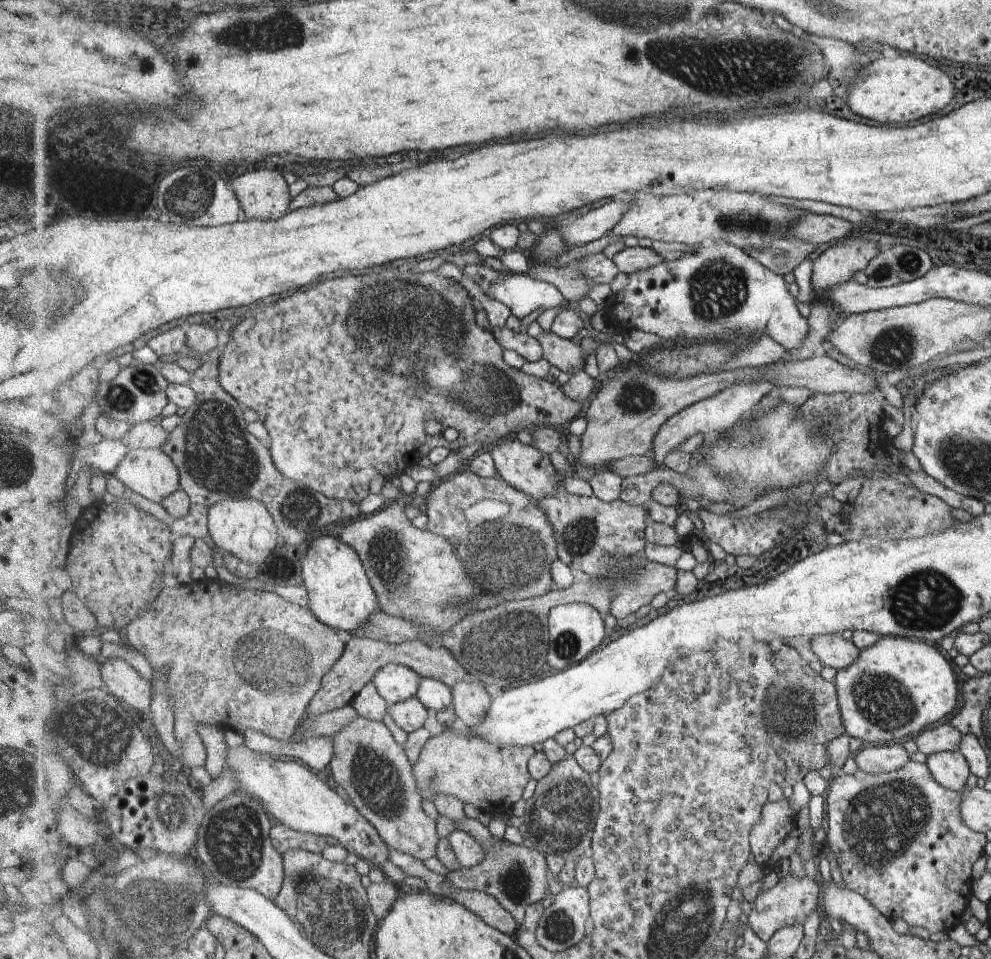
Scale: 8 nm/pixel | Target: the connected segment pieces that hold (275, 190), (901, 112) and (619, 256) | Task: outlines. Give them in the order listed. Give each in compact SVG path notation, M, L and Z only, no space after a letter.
M257 170L233 180L247 219L279 220L289 212L292 198L283 175L277 170Z
M901 53L893 59L879 56L861 70L851 88L851 108L879 124L907 124L927 114L939 112L953 98L953 84L945 72L915 56Z
M651 246L647 247L624 247L620 253L617 253L613 260L620 268L622 275L632 275L633 273L644 271L659 266L665 260Z

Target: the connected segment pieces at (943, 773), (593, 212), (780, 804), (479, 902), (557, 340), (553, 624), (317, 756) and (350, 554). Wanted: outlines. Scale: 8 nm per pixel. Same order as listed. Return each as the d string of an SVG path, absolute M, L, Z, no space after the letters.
M941 751L926 756L925 766L942 787L959 793L964 788L970 769L958 751Z
M627 200L607 202L591 209L573 224L561 227L560 231L569 246L587 244L601 236L609 235L627 211L631 211L633 205Z
M788 799L773 802L767 801L762 810L762 817L750 832L750 843L755 862L765 867L775 847L791 828L795 827L796 813L793 814Z
M460 889L454 894L453 899L463 903L463 906L478 914L489 926L516 937L519 924L515 917L494 896L483 891Z
M551 330L541 332L536 339L541 344L543 358L570 377L585 366L583 348L575 340L563 338Z
M569 603L559 605L550 612L549 664L557 670L564 670L584 661L593 650L605 640L605 620L599 610L589 603Z
M320 736L305 739L293 744L293 758L306 763L314 771L325 770L335 756L334 738L330 736Z
M325 531L313 537L301 561L301 568L302 580L310 598L310 609L321 622L345 637L354 634L381 606L359 553L339 536Z

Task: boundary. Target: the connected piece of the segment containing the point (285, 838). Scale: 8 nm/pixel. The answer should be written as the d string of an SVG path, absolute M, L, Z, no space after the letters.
M275 822L272 828L274 845L287 852L291 849L307 849L314 853L322 853L325 848L333 845L333 837L302 833L281 822Z

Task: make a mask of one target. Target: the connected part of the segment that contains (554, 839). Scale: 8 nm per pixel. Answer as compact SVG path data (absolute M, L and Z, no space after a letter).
M572 754L557 761L547 776L537 780L534 794L527 800L526 822L518 828L534 841L535 848L545 856L564 855L567 858L565 851L574 849L576 845L579 848L575 851L579 854L575 856L591 853L593 830L601 806L600 790L591 782L589 774Z

